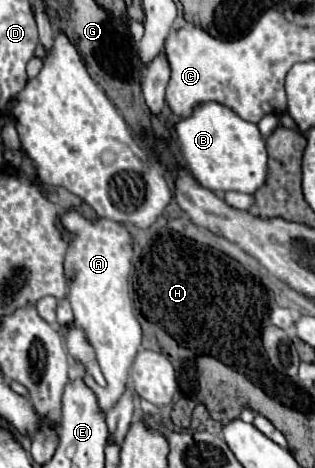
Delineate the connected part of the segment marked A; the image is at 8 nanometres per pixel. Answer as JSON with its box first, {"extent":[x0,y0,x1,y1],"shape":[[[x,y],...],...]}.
{"extent":[62,210,142,414],"shape":[[[76,210],[62,216],[62,226],[76,234],[74,240],[68,244],[66,252],[66,272],[74,274],[70,286],[70,302],[72,302],[72,326],[84,330],[88,342],[96,352],[96,362],[102,368],[106,378],[106,386],[98,386],[96,380],[82,372],[84,384],[96,394],[100,410],[106,414],[124,394],[124,386],[128,382],[128,370],[134,362],[134,356],[142,342],[142,330],[138,320],[132,314],[134,302],[128,290],[128,272],[130,272],[130,258],[132,258],[132,236],[130,232],[112,220],[98,218],[90,222],[82,218]]]}

